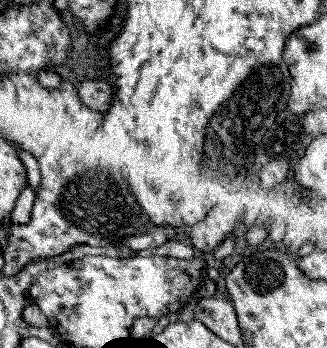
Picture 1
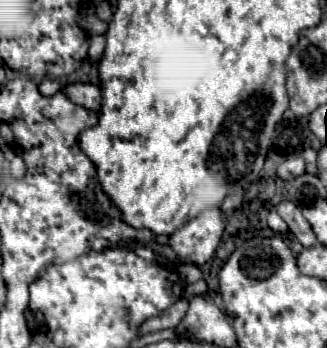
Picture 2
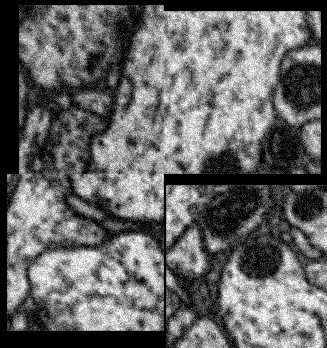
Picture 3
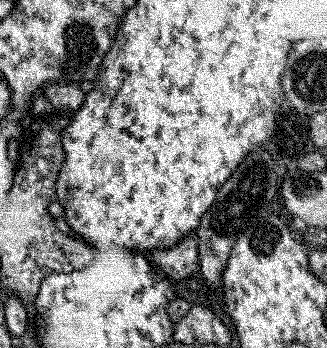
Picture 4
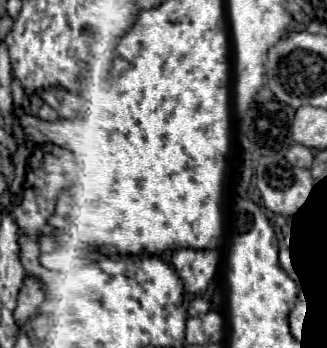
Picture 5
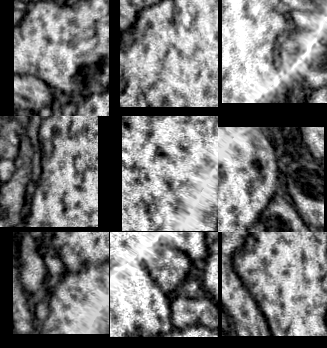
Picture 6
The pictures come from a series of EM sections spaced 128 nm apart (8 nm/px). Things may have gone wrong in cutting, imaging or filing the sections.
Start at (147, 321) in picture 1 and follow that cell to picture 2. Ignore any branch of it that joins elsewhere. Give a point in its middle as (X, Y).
(170, 319)

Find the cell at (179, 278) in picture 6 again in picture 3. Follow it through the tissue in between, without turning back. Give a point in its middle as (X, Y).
(188, 256)

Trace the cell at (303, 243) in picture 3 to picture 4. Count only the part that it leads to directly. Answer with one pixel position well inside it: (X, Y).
(318, 237)

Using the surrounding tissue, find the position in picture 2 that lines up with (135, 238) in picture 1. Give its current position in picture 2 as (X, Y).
(124, 235)

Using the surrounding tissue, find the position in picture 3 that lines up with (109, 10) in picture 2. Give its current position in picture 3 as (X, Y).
(129, 17)

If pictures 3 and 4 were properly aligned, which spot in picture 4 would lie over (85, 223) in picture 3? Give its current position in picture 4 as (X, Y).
(81, 238)

